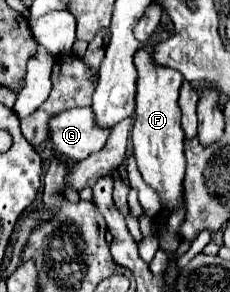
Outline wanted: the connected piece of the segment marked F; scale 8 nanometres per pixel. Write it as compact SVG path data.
M141 47L135 55L135 67L137 67L137 109L135 109L135 123L131 129L131 139L135 147L135 159L139 165L139 171L147 185L151 185L159 197L161 205L169 207L169 225L165 231L161 231L159 245L163 251L173 253L177 249L179 241L179 227L183 223L185 211L183 211L183 173L185 173L185 157L183 157L183 129L181 129L181 109L177 105L179 99L179 87L183 83L183 75L171 67L157 65L153 61L151 51Z

